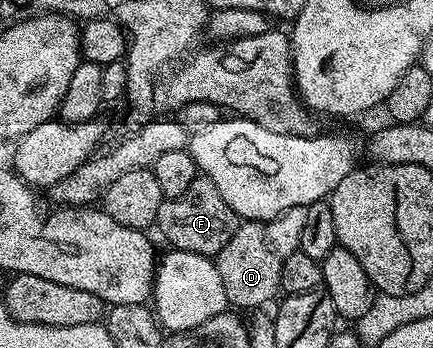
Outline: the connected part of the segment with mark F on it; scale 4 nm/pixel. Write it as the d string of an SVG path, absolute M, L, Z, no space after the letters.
M199 177L191 181L183 197L166 199L159 205L155 227L161 230L170 248L216 257L223 245L231 241L231 233L235 233L238 222L238 215L231 209L231 205L227 205L227 201L223 201L219 189L215 189L210 179Z

